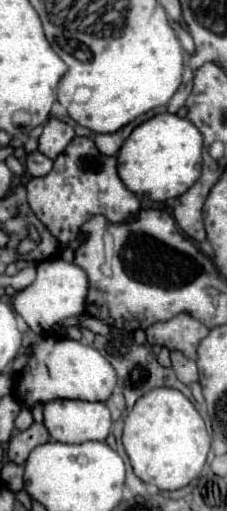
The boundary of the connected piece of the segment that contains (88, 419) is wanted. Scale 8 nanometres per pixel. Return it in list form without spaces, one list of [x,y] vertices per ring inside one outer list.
[[[59,399],[47,403],[43,413],[43,425],[59,443],[105,441],[113,423],[105,403]]]

